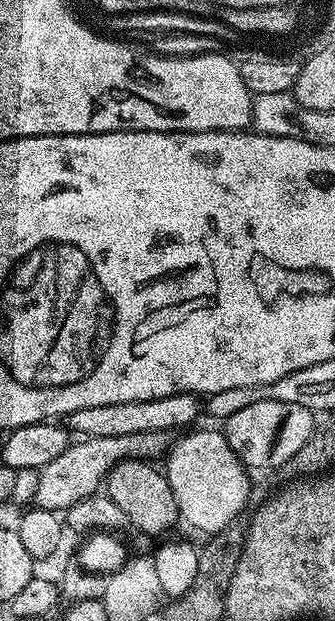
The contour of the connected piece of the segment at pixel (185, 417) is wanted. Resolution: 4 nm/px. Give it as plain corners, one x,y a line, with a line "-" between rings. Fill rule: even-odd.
179,393
162,397
161,400
127,401
125,404
100,404
98,408
81,408
66,415
65,425
72,435
83,438
137,435
147,431
171,432
173,428
194,425
199,410
201,414
201,404
196,395

